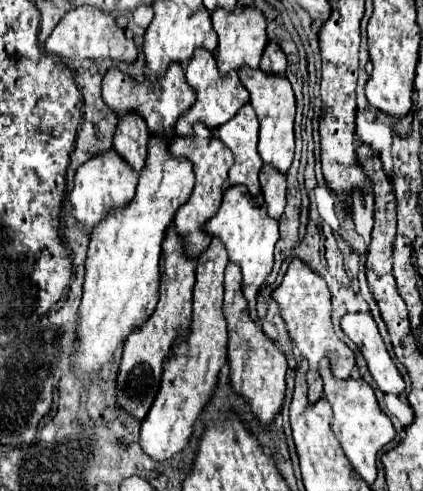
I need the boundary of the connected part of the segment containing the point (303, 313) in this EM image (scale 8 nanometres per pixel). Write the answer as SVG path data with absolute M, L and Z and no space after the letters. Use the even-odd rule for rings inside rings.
M292 258L286 276L284 276L282 284L274 290L272 298L278 302L278 306L282 310L282 318L288 326L290 336L296 340L296 346L300 348L302 356L310 362L310 370L308 370L310 400L318 400L322 394L322 378L318 374L320 358L328 356L334 376L340 376L340 378L348 378L354 364L356 364L354 352L336 336L336 332L332 328L332 322L330 322L330 312L332 312L330 298L332 298L332 294L326 286L324 278L320 278L316 272L312 272L300 258Z

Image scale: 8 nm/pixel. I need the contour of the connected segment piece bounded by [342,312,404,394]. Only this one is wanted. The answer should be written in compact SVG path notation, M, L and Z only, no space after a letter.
M356 312L346 314L342 318L342 332L358 346L362 352L368 370L376 382L376 386L384 394L402 394L404 392L404 380L400 372L396 370L382 336L378 332L378 326L370 312Z

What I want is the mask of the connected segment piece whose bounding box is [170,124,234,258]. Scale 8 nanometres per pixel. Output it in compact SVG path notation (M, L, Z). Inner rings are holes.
M196 124L192 128L192 138L182 138L182 136L172 138L170 154L186 156L188 160L194 162L196 184L194 184L194 190L192 190L188 202L184 206L180 206L180 210L176 212L174 224L176 224L178 234L184 238L184 246L186 246L186 252L190 254L190 258L198 258L200 252L206 250L210 244L210 238L204 238L204 222L208 222L208 218L212 218L216 214L216 210L220 208L222 194L228 186L228 170L234 164L234 156L228 150L228 146L224 146L212 130L208 130L206 126L200 126L200 124Z

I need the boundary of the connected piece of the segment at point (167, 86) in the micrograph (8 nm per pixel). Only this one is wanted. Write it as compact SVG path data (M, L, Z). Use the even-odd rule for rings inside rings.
M112 66L102 80L102 96L104 96L104 102L118 116L126 112L138 112L146 120L150 132L162 138L172 138L176 120L184 114L184 110L188 110L194 104L194 90L192 86L188 86L184 78L184 66L168 66L168 74L164 74L160 82L136 80L120 72L116 66Z

